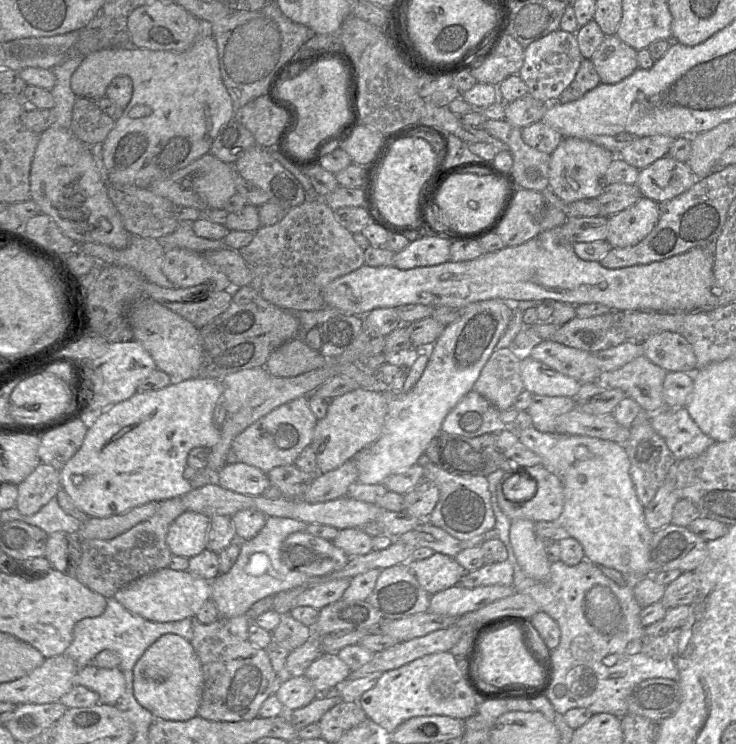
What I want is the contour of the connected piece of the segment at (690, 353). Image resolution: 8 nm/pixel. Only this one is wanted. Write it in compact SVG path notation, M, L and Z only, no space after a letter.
M664 331L641 343L643 355L667 372L697 371L697 358L692 345L680 334Z

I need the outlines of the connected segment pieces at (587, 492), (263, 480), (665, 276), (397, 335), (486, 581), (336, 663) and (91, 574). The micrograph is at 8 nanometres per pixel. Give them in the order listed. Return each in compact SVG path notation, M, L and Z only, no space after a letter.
M532 426L519 432L518 438L529 450L539 455L542 466L561 481L564 490L564 507L558 521L561 533L580 542L585 559L598 566L616 569L629 581L652 576L649 574L649 560L655 532L646 524L644 507L630 476L630 461L624 446L595 437L543 433Z
M242 462L226 464L218 472L217 483L225 489L246 496L262 496L271 485L267 473Z
M555 227L553 229L541 232L533 239L528 242L513 246L505 247L497 252L484 253L477 259L462 261L462 262L452 262L447 261L445 263L427 266L427 267L416 267L408 270L400 270L394 266L383 266L383 267L371 267L363 264L357 270L353 272L336 278L331 281L322 289L322 296L326 307L337 308L341 310L346 310L353 315L366 315L373 309L377 308L396 308L403 305L409 304L421 304L427 305L434 308L437 307L453 307L453 308L464 308L465 306L490 299L500 299L510 304L514 302L519 302L523 300L554 300L559 302L564 302L572 304L575 306L589 303L599 303L608 306L611 311L653 311L659 313L676 314L676 313L689 313L697 311L709 311L713 310L719 306L719 298L713 294L713 288L715 286L715 276L714 276L714 258L710 253L710 250L704 250L702 248L693 248L686 253L672 256L662 261L653 262L645 265L635 265L624 268L617 269L606 269L600 265L598 261L584 261L580 259L574 252L572 243L565 241L561 238L561 227Z
M402 324L385 337L382 353L386 355L386 363L397 365L399 369L405 365L409 370L418 349L412 346L407 324Z
M506 560L500 563L484 565L481 568L466 572L458 585L465 588L475 588L490 585L512 586L514 570Z
M323 653L306 669L304 675L312 682L318 695L334 691L335 686L347 679L351 670L337 653Z
M182 497L165 500L158 505L156 513L150 519L113 539L81 540L81 558L75 577L89 589L108 599L133 581L167 568L173 556L167 545L167 533L174 520L186 511Z

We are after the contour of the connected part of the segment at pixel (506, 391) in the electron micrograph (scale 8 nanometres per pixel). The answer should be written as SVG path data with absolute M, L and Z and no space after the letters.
M511 348L493 351L473 385L473 390L489 400L499 411L511 408L524 390L520 373L522 356Z

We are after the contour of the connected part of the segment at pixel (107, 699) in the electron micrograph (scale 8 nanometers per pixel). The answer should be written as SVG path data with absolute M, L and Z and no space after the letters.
M92 663L78 669L74 682L97 693L100 703L106 705L116 705L126 688L124 675L119 668L98 668Z

